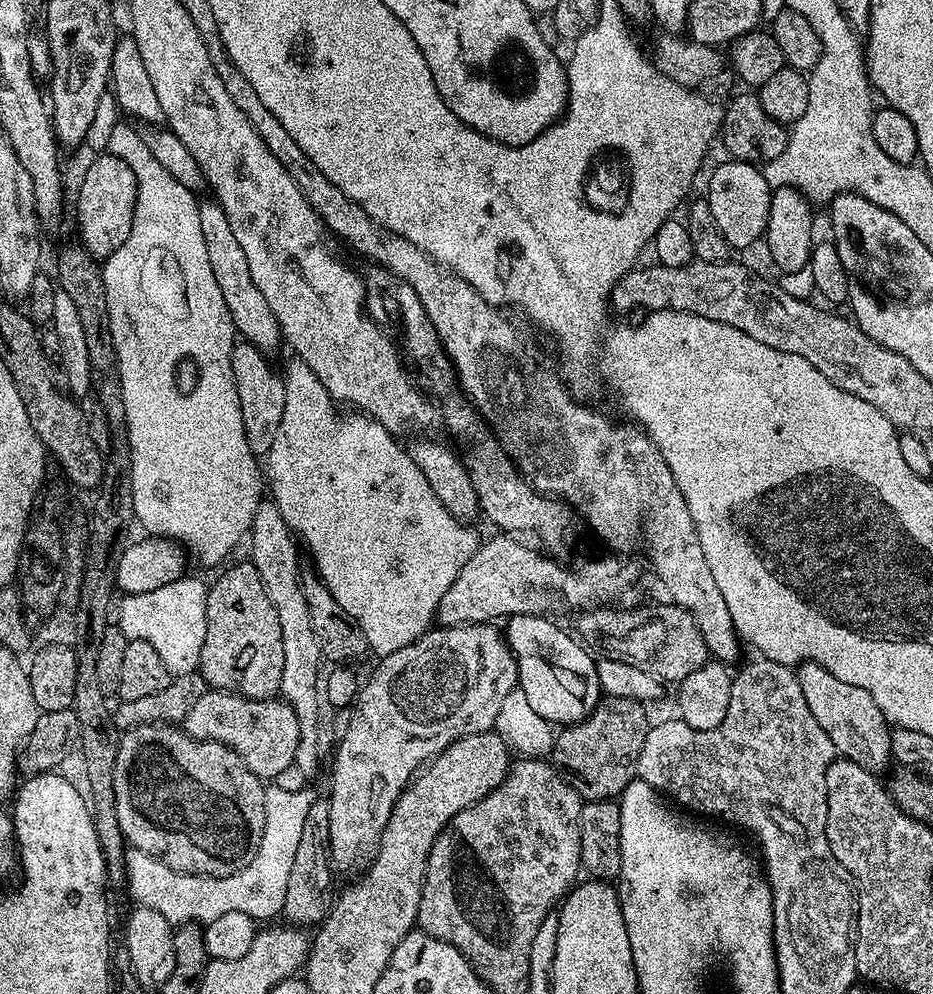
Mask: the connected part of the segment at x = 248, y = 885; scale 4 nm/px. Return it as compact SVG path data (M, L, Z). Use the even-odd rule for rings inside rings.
M265 787L266 826L262 830L262 842L258 842L258 854L242 870L229 876L195 876L176 872L150 854L129 851L126 856L126 888L132 891L135 903L142 908L158 910L166 922L173 926L197 923L201 926L214 922L221 914L246 914L257 922L272 922L284 910L286 882L290 882L290 866L294 853L302 839L302 825L310 810L314 793L311 787L297 791Z

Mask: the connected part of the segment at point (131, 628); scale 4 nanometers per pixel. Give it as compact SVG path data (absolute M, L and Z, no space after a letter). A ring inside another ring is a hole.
M185 574L174 584L167 584L158 590L150 590L146 594L128 594L123 597L120 604L120 620L118 627L122 634L129 640L145 640L158 650L162 662L166 662L166 670L170 670L173 677L182 674L190 674L197 671L200 666L202 654L202 642L206 642L206 598L208 597L209 585L203 584L196 576Z

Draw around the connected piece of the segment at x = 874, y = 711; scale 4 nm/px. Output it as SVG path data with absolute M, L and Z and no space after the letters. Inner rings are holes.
M811 662L801 663L796 677L810 714L814 714L818 726L830 734L830 742L834 742L837 753L843 759L863 764L869 770L879 769L879 764L889 763L892 751L887 715L878 708L874 698L862 690L862 686L850 686L848 680L834 678L830 670Z

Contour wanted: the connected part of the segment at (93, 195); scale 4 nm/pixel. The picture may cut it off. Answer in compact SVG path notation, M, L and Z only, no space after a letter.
M115 154L100 156L80 180L80 197L76 200L76 224L80 227L79 243L95 258L106 258L130 238L130 226L136 209L134 170Z

